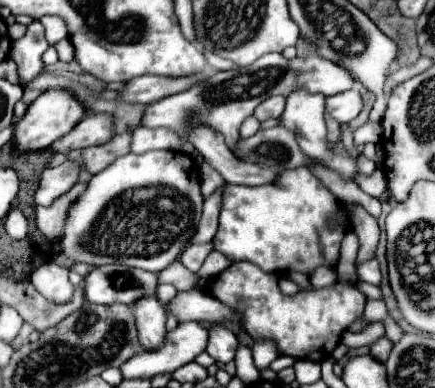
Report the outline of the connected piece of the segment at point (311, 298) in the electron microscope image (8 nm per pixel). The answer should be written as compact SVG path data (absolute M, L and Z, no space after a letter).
M238 262L210 280L208 292L220 302L244 314L246 332L256 338L272 338L280 354L322 362L330 356L346 326L362 316L364 294L356 286L334 284L322 290L306 290L294 296L284 296L278 290L278 276L258 270L250 262Z

